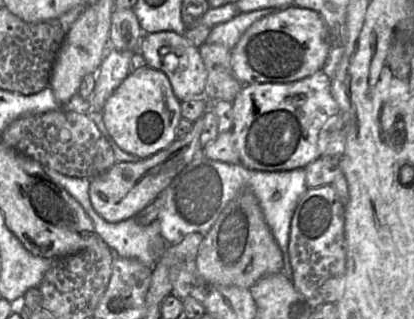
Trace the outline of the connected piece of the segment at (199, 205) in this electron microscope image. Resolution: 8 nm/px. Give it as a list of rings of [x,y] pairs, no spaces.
[[[203,154],[197,155],[191,163],[185,166],[173,178],[171,183],[158,196],[162,200],[162,207],[157,218],[161,236],[168,245],[178,244],[186,235],[194,232],[202,233],[205,237],[224,208],[245,189],[250,190],[256,196],[266,223],[281,249],[283,255],[283,273],[292,280],[292,268],[288,254],[290,226],[300,197],[308,189],[305,168],[297,168],[289,171],[250,170],[241,164],[215,161],[205,157]]]

